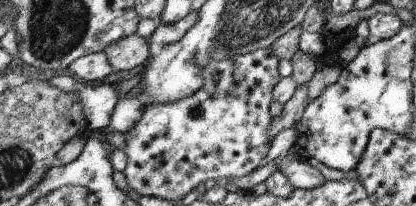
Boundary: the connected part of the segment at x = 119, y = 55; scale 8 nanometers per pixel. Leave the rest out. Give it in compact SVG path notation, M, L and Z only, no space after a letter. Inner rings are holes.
M136 32L128 37L116 40L105 50L114 72L127 72L150 60L149 42L147 38Z

